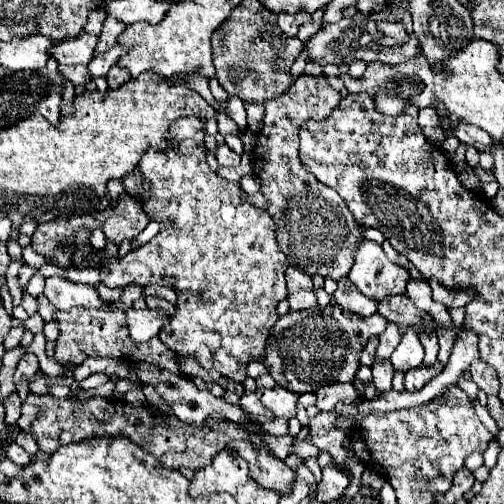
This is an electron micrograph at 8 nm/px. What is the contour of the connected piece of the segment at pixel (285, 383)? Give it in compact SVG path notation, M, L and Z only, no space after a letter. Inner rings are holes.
M336 303L332 307L326 307L324 311L320 307L310 309L310 311L290 311L288 315L280 317L278 323L272 327L272 333L268 337L268 345L264 351L264 359L260 361L268 367L268 373L274 377L274 381L280 387L290 389L294 393L316 391L320 389L320 385L328 385L336 381L352 381L360 365L358 359L360 359L364 345L368 343L372 335L380 335L386 329L386 323L388 321L380 313L374 313L372 317L360 317L356 313L342 309Z

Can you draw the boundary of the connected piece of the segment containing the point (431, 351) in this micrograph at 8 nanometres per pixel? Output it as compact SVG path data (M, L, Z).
M424 335L424 337L420 337L420 341L422 341L422 347L424 347L424 351L426 351L426 355L424 355L424 367L428 367L428 365L436 363L436 355L438 355L438 337Z

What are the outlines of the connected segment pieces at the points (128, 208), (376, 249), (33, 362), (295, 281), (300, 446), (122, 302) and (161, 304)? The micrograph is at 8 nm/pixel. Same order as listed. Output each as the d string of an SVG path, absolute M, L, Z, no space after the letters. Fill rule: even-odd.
M128 193L120 195L114 207L114 213L104 221L102 231L108 243L120 243L124 239L132 239L148 225L148 215L142 209L142 203L136 197L128 197Z
M362 241L348 279L370 299L382 301L388 295L406 293L410 273L388 261L382 247L374 241Z
M26 353L26 355L18 361L16 375L14 375L14 383L16 383L18 395L20 395L22 401L24 401L24 397L28 395L28 385L34 381L34 375L36 375L38 369L40 369L38 357L32 355L32 353Z
M296 267L286 269L286 285L288 285L288 293L294 293L296 289L312 289L314 287L310 275L302 273Z
M298 441L296 447L294 447L294 453L300 455L300 457L304 457L304 459L308 459L308 457L314 457L316 459L322 451L316 445L312 445L310 441Z
M128 285L128 287L124 287L122 297L120 297L118 301L114 301L114 303L118 303L118 305L116 305L116 309L132 307L132 303L134 303L138 297L142 297L142 289L140 289L138 285Z
M146 297L146 305L148 305L148 309L164 311L169 317L175 312L175 306L162 297Z

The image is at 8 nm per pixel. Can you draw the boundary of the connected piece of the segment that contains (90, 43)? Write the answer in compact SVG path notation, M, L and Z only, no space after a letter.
M80 33L68 41L60 41L52 49L52 57L64 65L88 65L94 53L98 37Z

